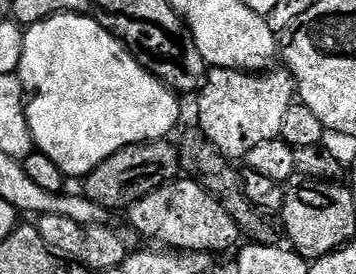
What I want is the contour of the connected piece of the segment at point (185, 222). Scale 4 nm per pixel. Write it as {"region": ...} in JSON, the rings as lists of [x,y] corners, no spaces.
{"region":[[[175,178],[169,184],[152,190],[150,194],[130,205],[128,215],[131,226],[144,239],[155,240],[158,243],[155,245],[165,246],[182,254],[226,252],[230,247],[233,249],[239,243],[237,240],[240,240],[236,222],[232,222],[228,210],[224,210],[216,197],[189,178]]]}

